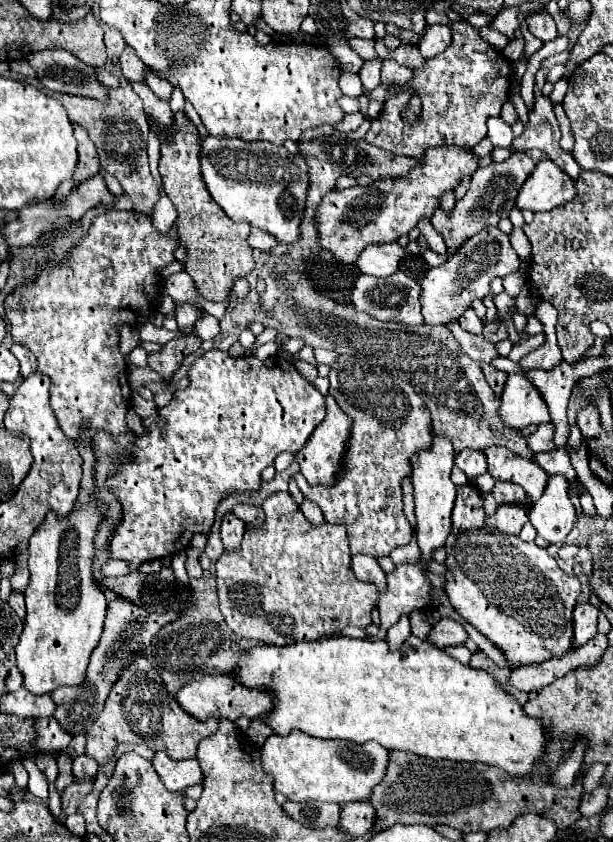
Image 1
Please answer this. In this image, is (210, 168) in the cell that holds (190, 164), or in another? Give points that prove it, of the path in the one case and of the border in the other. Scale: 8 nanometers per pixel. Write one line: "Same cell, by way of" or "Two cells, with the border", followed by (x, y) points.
Two cells, with the border (202, 137), (201, 174), (209, 194), (231, 220), (235, 222), (248, 222), (252, 227)

